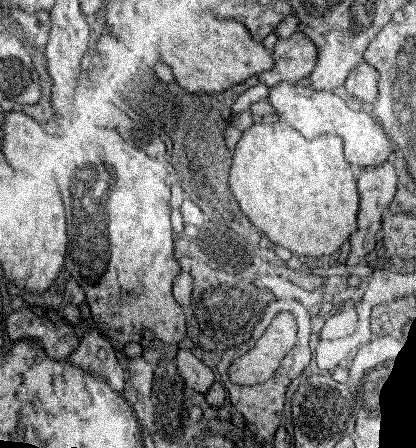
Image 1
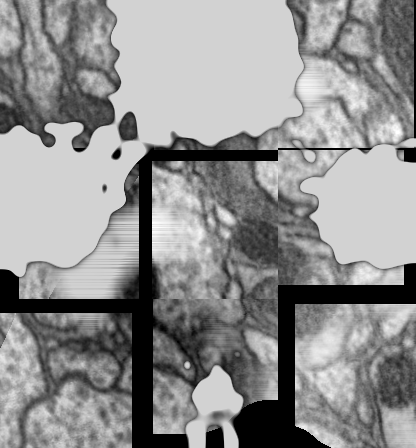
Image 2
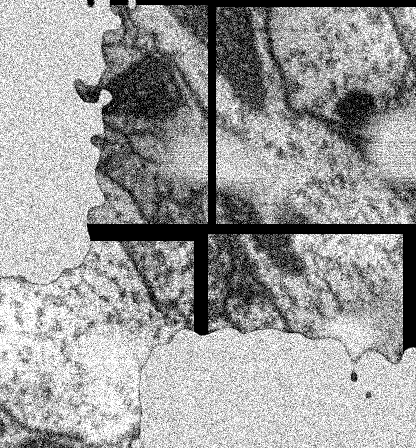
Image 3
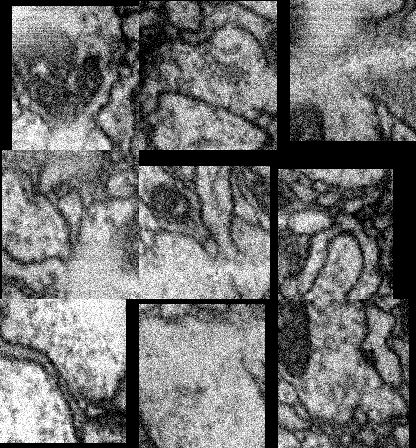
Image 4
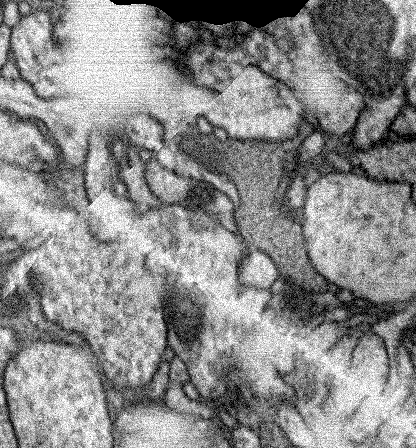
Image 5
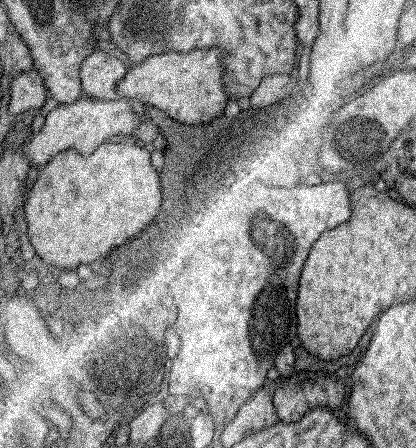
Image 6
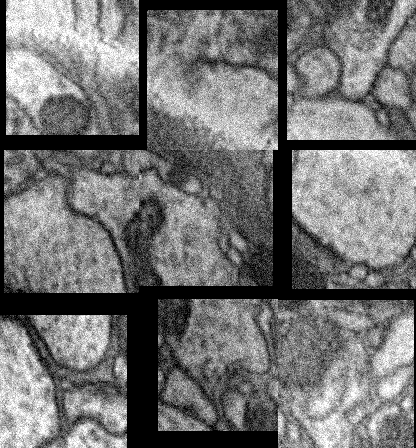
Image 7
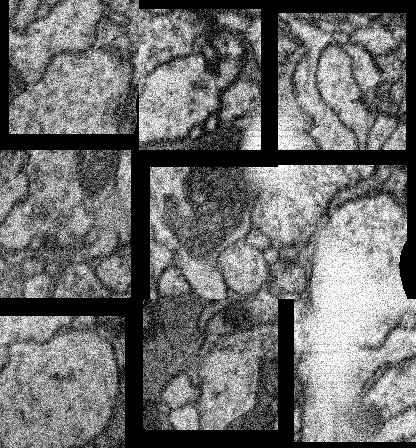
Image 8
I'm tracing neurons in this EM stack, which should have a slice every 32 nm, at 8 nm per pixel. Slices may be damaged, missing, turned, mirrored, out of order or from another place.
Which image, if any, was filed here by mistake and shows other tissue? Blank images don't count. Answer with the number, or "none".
3

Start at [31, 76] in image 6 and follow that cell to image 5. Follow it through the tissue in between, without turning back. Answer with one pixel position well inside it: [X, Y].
[408, 124]

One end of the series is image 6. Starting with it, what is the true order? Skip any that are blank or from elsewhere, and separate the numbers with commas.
6, 7, 2, 1, 4, 8, 5

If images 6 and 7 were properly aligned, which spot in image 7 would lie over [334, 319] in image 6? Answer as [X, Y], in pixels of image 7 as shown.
[72, 330]

